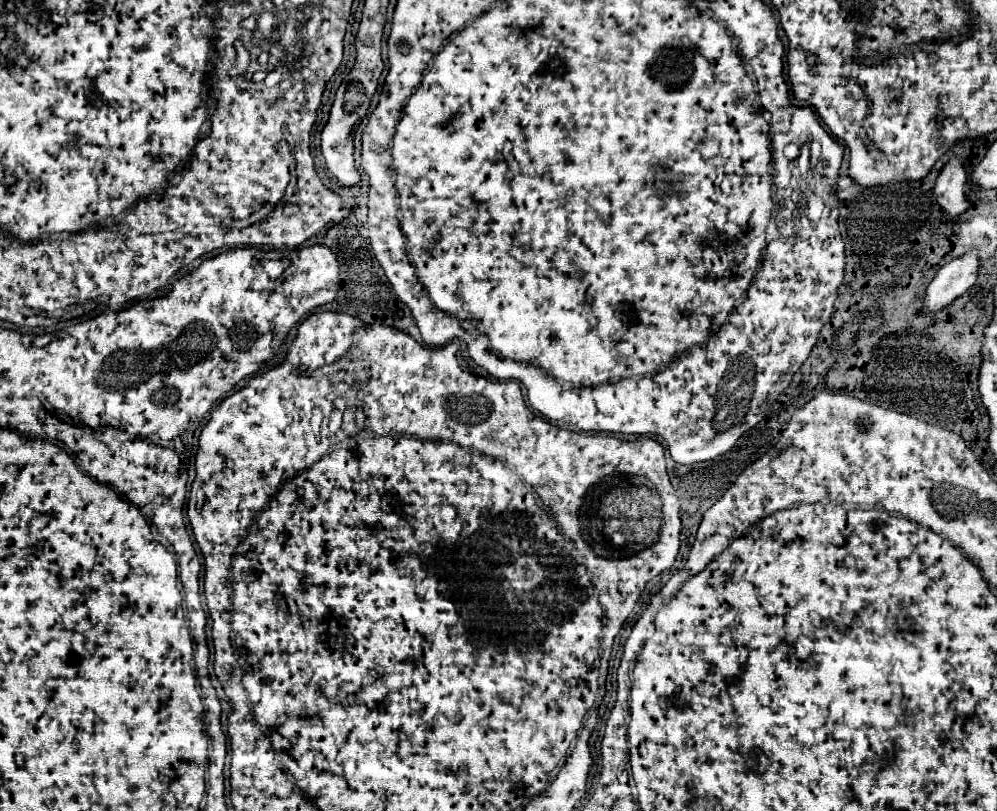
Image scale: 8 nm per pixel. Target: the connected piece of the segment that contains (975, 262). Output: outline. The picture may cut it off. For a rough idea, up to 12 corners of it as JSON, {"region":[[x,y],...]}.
{"region":[[975,248],[947,262],[927,286],[925,308],[941,310],[975,284]]}

